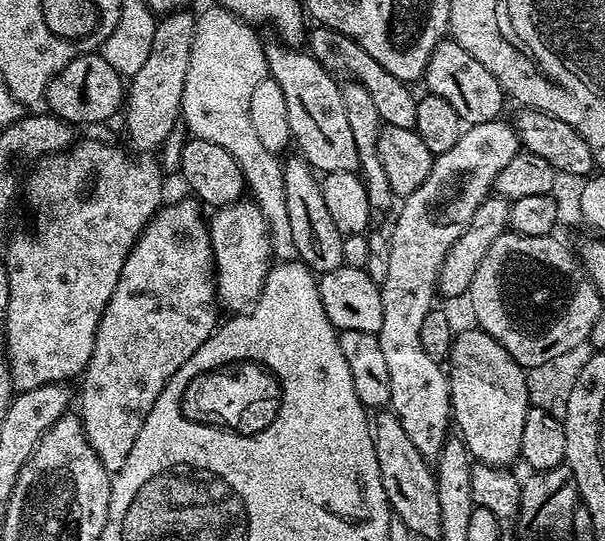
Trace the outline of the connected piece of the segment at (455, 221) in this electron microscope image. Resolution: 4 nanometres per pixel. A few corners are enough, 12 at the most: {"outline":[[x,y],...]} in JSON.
{"outline":[[471,124],[397,209],[377,332],[389,411],[427,458],[450,382],[420,346],[452,242],[520,150]]}

